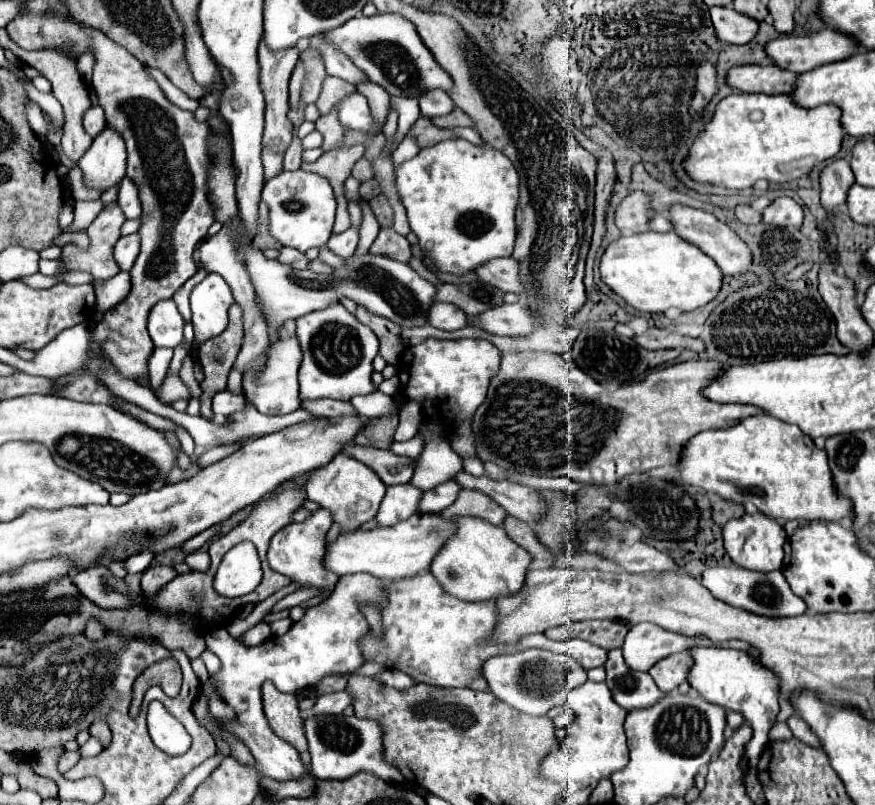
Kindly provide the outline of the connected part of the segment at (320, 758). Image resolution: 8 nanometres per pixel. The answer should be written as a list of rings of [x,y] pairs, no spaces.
[[[308,716],[304,720],[308,748],[312,756],[310,772],[324,780],[346,780],[358,772],[370,772],[386,782],[404,784],[404,776],[396,766],[386,762],[382,754],[382,726],[376,720],[362,720],[356,716]]]

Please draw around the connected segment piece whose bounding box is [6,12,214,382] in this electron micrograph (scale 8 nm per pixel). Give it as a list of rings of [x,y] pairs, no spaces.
[[[22,12],[6,26],[10,38],[24,50],[48,50],[56,48],[68,54],[72,60],[78,60],[84,52],[94,54],[94,74],[92,74],[92,88],[98,96],[98,104],[106,112],[108,126],[122,136],[128,150],[128,176],[136,182],[140,190],[140,202],[142,202],[142,216],[140,216],[140,240],[142,248],[140,254],[130,270],[132,288],[130,294],[116,304],[112,310],[104,314],[102,320],[96,322],[92,330],[92,348],[100,350],[100,356],[110,360],[110,364],[126,378],[130,380],[142,380],[148,378],[148,358],[154,350],[152,338],[146,330],[146,320],[152,310],[152,306],[160,300],[168,300],[174,296],[174,292],[196,274],[196,264],[192,260],[192,252],[198,242],[206,238],[206,232],[210,224],[214,222],[214,210],[210,208],[210,200],[206,194],[206,168],[210,162],[208,156],[208,136],[210,128],[206,122],[198,122],[192,112],[180,110],[174,104],[166,100],[160,86],[146,74],[144,66],[120,44],[106,38],[100,30],[88,28],[82,22],[76,22],[70,16],[56,14],[56,12]]]

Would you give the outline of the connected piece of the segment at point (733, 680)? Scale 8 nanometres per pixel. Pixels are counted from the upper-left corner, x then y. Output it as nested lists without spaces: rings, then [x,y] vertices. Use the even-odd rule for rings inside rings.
[[[690,646],[688,654],[692,656],[692,668],[688,672],[688,684],[702,694],[708,702],[714,702],[726,710],[740,712],[744,720],[752,726],[754,738],[746,744],[746,754],[740,762],[741,769],[746,776],[756,776],[757,771],[749,771],[757,767],[760,755],[769,742],[770,728],[776,724],[776,716],[780,712],[778,692],[780,692],[780,678],[776,672],[770,672],[766,666],[758,664],[748,652],[734,650],[734,648],[714,648],[714,646]]]

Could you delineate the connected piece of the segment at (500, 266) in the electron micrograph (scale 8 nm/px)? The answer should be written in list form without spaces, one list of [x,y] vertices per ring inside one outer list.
[[[496,258],[486,262],[486,266],[480,266],[478,270],[472,270],[472,272],[484,284],[496,286],[504,292],[514,292],[514,294],[524,292],[524,286],[518,274],[518,262],[514,262],[514,258]]]

